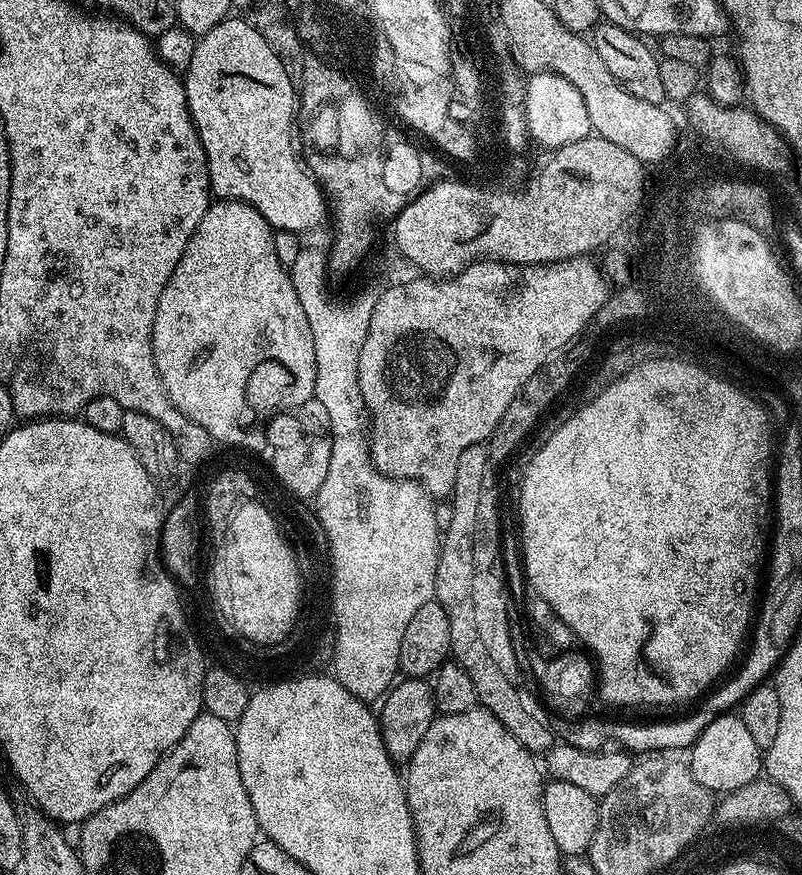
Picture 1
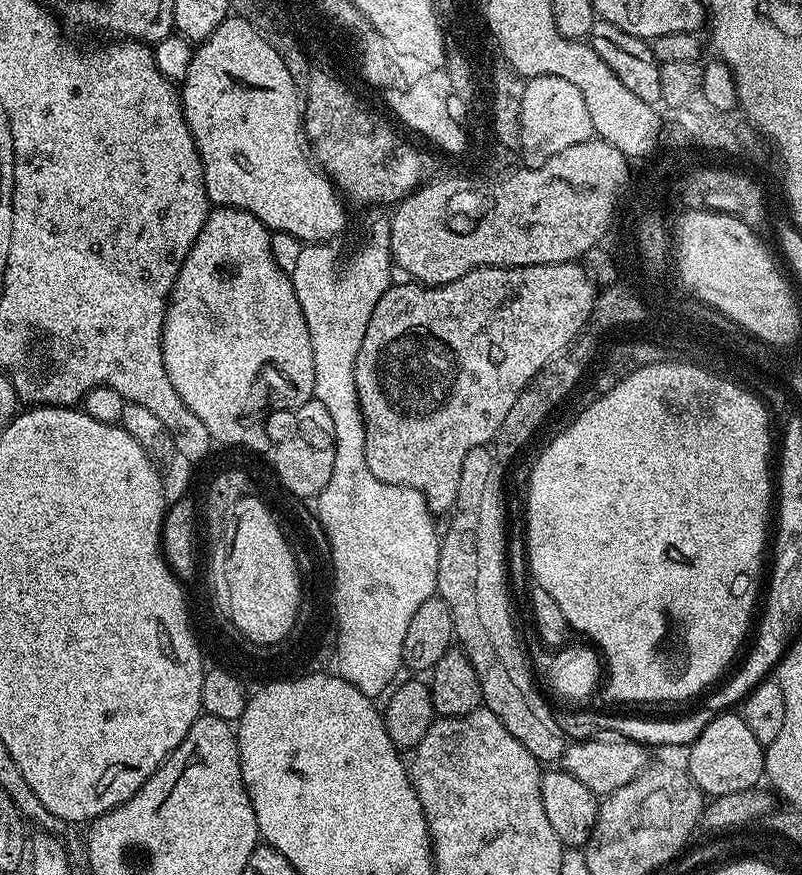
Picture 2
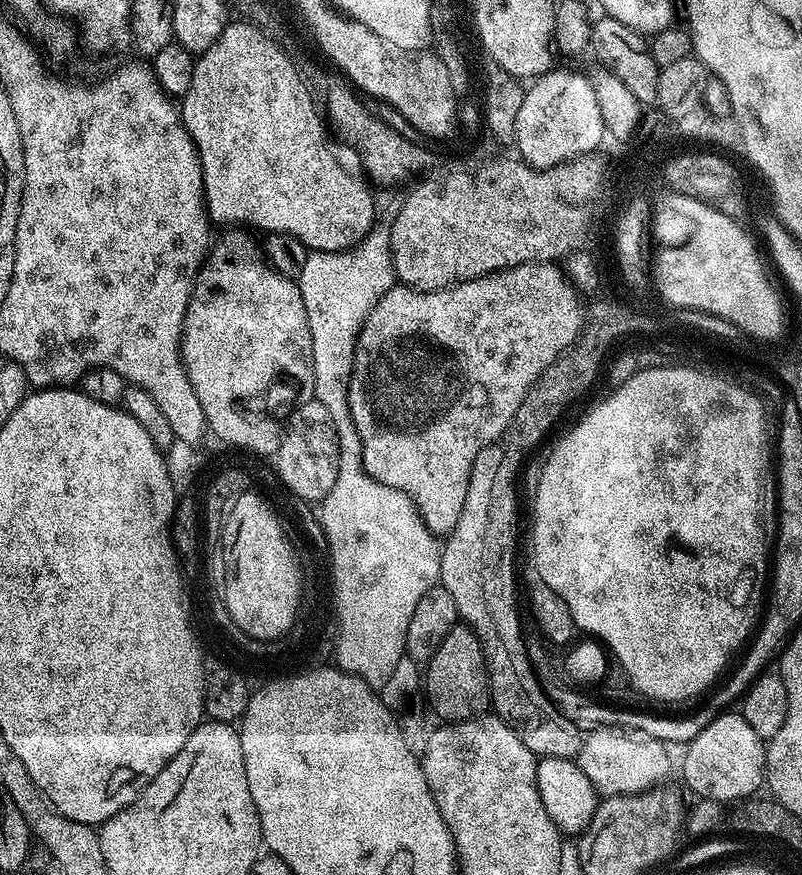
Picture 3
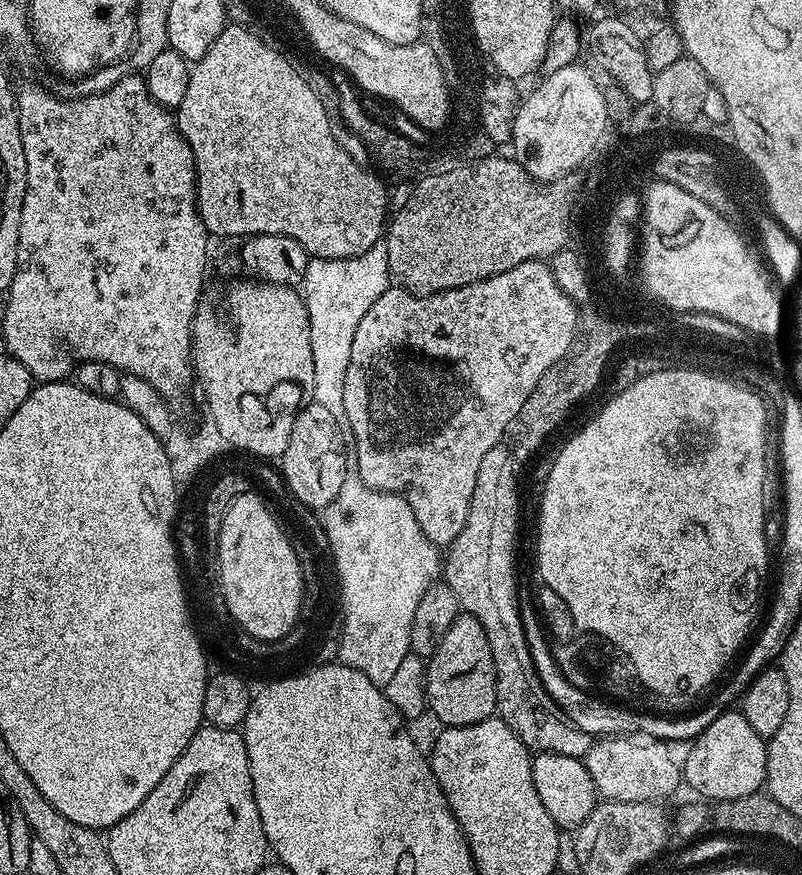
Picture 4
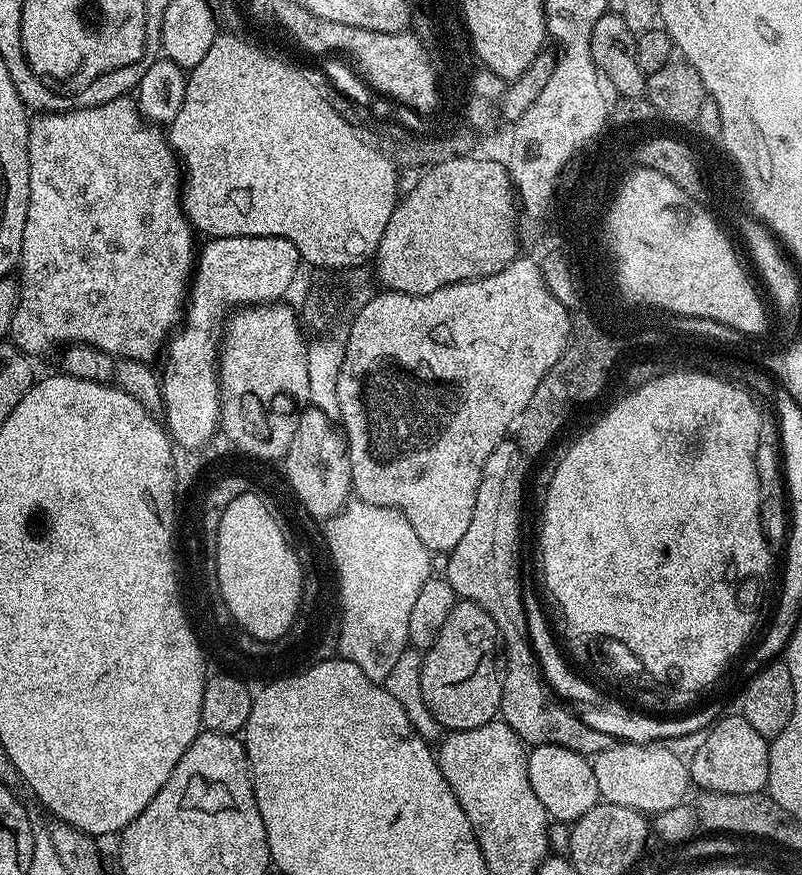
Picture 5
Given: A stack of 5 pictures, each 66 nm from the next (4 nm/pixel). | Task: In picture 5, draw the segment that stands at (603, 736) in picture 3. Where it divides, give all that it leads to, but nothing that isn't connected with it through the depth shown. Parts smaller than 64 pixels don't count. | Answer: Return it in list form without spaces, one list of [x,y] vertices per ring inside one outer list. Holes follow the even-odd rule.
[[[622,743],[613,744],[592,760],[592,769],[598,781],[599,794],[605,803],[637,808],[645,814],[659,814],[685,801],[687,797],[685,794],[688,788],[690,789],[690,768],[685,759],[683,761],[676,753],[668,749],[671,747],[662,744]]]

